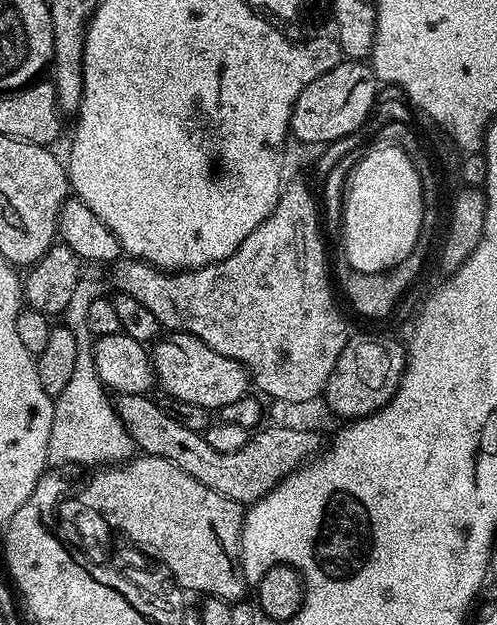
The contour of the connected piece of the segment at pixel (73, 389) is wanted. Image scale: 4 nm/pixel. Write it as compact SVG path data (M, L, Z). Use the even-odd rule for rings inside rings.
M89 275L79 278L75 290L72 291L71 302L62 314L62 323L76 337L77 353L71 382L54 398L52 435L48 435L48 461L54 467L70 463L109 467L129 462L136 453L130 430L122 422L122 416L118 413L111 394L95 373L94 336L88 331L89 305L107 294L109 289L109 282L105 278L102 280Z

